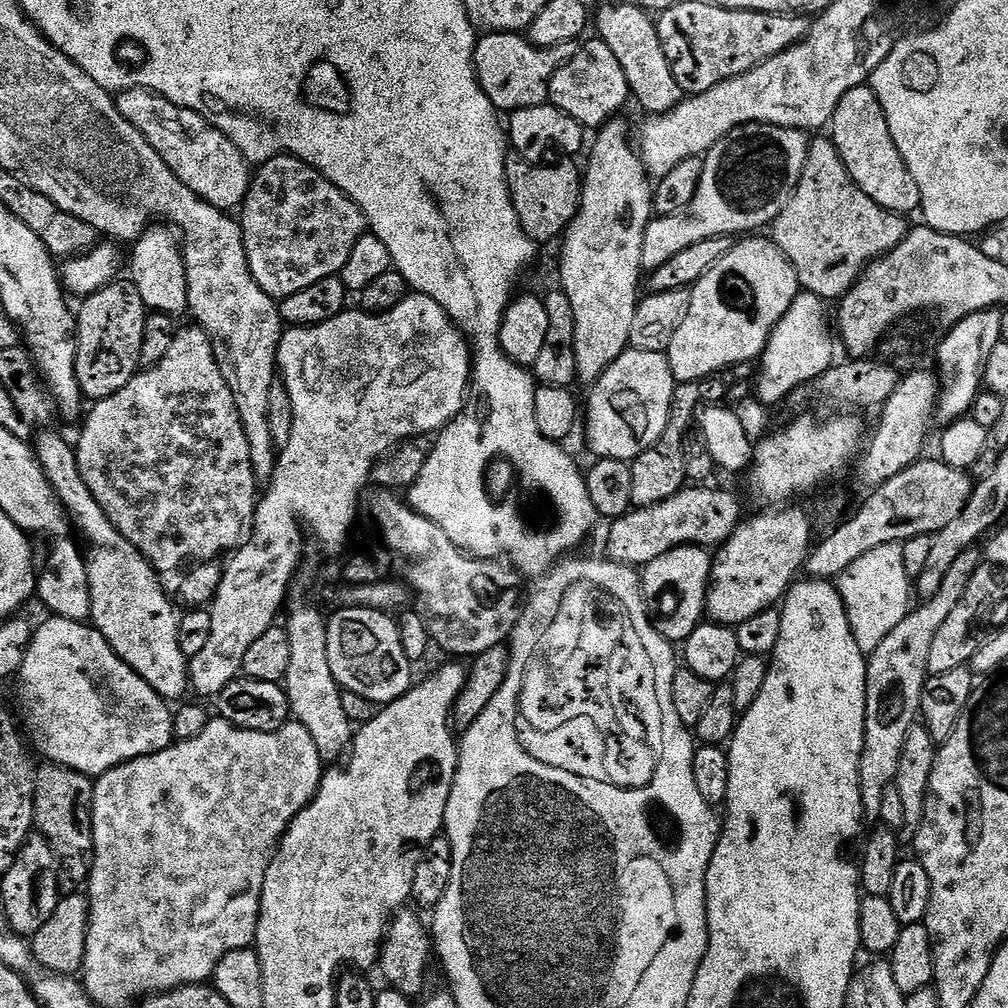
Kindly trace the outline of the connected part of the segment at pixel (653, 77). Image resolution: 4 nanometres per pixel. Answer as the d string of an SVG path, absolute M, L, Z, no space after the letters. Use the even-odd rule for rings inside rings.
M634 2L608 4L597 16L595 13L594 28L600 31L597 32L599 39L604 40L610 50L614 50L614 58L618 58L626 73L631 99L635 103L637 100L648 116L661 116L680 105L686 94L680 89L678 82L674 82L670 62L666 62L666 54L658 38L656 20L645 9L639 8Z

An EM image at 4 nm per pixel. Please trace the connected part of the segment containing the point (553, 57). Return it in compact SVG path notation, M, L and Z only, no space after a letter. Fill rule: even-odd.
M488 32L481 35L476 41L476 53L472 59L473 66L476 67L476 77L490 102L504 114L511 114L539 104L548 103L548 83L554 74L569 58L576 53L575 43L554 46L553 48L535 48L531 42L523 35L514 32Z

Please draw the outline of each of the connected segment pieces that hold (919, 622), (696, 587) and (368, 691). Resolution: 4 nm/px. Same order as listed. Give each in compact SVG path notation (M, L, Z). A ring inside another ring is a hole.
M975 547L958 554L950 570L946 570L946 578L942 578L942 586L934 593L934 598L917 603L917 608L915 605L909 610L906 618L886 634L878 650L867 657L864 749L860 755L860 789L865 817L879 817L882 794L886 794L886 786L896 783L898 758L902 758L906 734L917 723L920 714L922 686L929 677L930 645L947 616L958 607L974 570L978 570L981 563L981 553Z
M699 546L675 548L654 558L654 562L643 565L639 573L639 599L648 611L648 621L654 630L658 630L658 634L662 634L662 638L673 646L683 645L684 640L690 638L690 634L694 634L696 627L705 619L704 603L711 573L712 556Z
M341 607L339 611L327 617L326 650L336 683L343 691L362 694L362 698L377 706L402 698L414 683L414 664L402 654L397 621L389 613L372 612L368 608Z

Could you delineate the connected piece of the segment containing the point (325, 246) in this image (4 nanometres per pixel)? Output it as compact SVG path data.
M287 154L275 156L273 160L267 160L255 169L248 185L248 193L238 212L238 223L244 235L244 249L246 250L246 258L250 266L250 274L254 278L254 282L258 282L258 286L262 286L265 294L271 296L277 302L284 300L290 294L298 294L298 290L306 290L306 286L314 286L314 282L322 282L322 278L339 276L340 271L346 266L346 258L350 258L350 250L354 250L354 242L358 242L358 238L365 235L366 232L362 210L351 198L342 190L338 190L338 186L330 183L317 168L311 168L297 156Z

